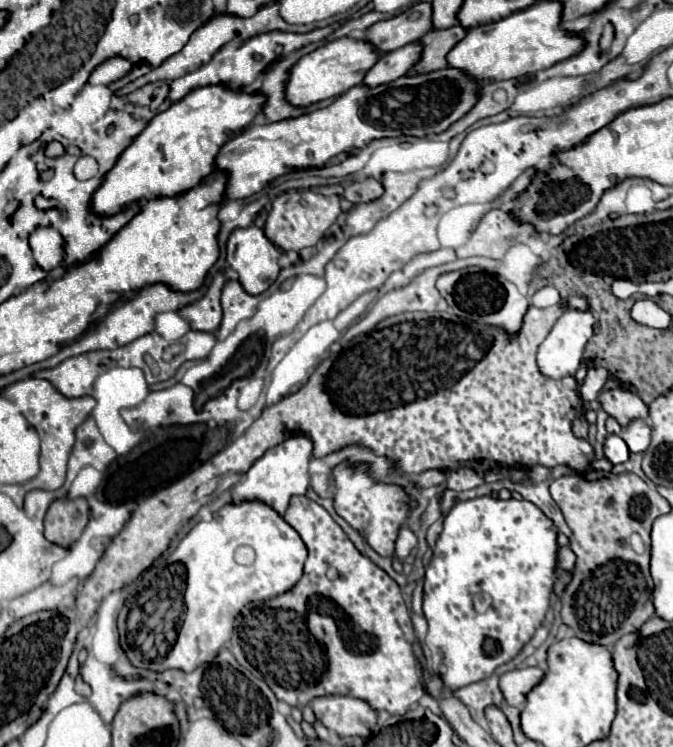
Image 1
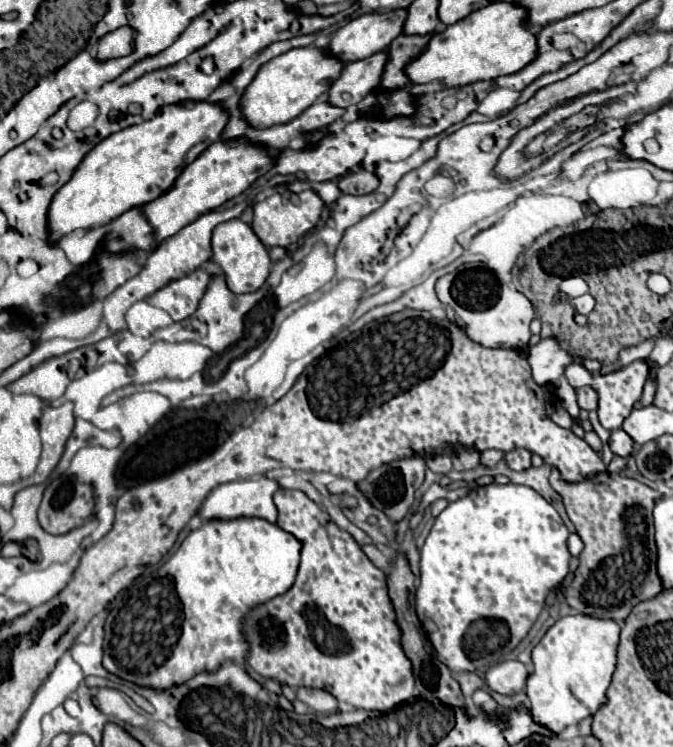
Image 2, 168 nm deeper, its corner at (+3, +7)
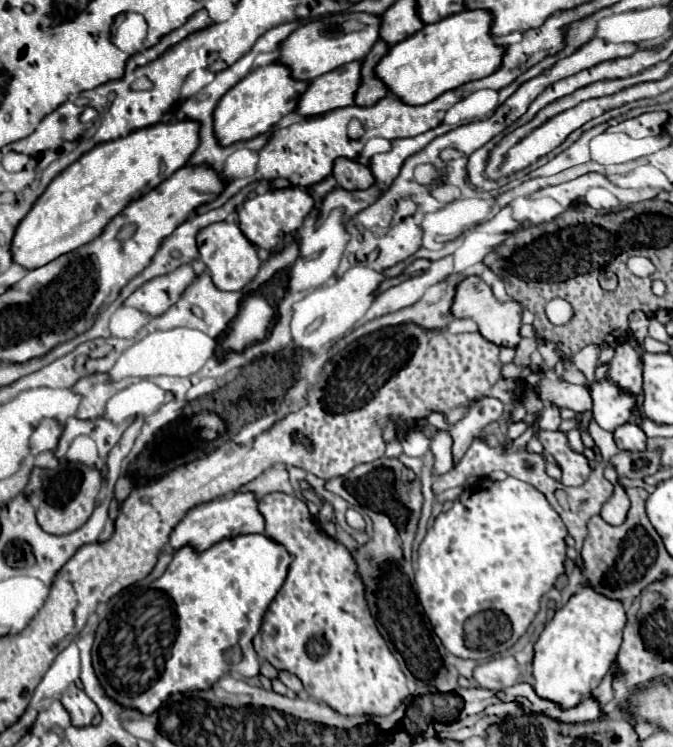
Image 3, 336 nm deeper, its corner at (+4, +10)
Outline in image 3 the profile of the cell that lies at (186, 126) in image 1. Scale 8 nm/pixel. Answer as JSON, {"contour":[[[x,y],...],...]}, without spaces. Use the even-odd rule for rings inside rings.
{"contour":[[[179,120],[135,130],[129,136],[97,144],[77,162],[65,168],[45,192],[37,198],[29,214],[15,228],[11,240],[13,262],[25,270],[41,268],[43,264],[67,254],[99,236],[111,218],[115,218],[129,202],[151,192],[173,172],[185,166],[199,144],[199,124]]]}

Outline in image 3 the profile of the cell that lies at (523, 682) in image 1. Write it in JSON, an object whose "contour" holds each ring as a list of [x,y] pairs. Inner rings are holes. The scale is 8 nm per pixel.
{"contour":[[[513,656],[495,658],[485,664],[479,664],[473,670],[473,678],[481,688],[501,690],[519,682],[519,668]]]}

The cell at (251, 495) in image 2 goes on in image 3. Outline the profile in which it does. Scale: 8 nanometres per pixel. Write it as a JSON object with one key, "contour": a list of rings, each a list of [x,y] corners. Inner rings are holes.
{"contour":[[[235,492],[231,498],[217,498],[207,504],[195,506],[171,532],[169,546],[173,548],[173,552],[177,552],[183,546],[191,546],[195,548],[195,552],[203,552],[221,540],[229,540],[243,534],[261,534],[263,530],[265,530],[265,520],[257,510],[255,496],[251,492],[249,494]]]}

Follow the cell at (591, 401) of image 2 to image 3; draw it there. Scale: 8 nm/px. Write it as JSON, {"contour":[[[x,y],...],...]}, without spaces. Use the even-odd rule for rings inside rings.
{"contour":[[[547,376],[539,382],[537,394],[545,404],[555,404],[557,408],[571,408],[575,412],[591,410],[591,396],[585,386],[567,384],[557,376]]]}

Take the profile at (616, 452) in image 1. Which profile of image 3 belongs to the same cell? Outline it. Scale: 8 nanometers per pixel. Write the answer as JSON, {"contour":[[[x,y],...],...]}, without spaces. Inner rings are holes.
{"contour":[[[625,422],[619,426],[615,432],[615,442],[619,450],[629,450],[629,452],[641,452],[647,448],[647,436],[645,432],[635,424],[635,422]]]}

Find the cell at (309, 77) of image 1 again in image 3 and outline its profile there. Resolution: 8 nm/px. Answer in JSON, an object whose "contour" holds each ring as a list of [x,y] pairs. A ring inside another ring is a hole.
{"contour":[[[269,64],[249,72],[243,80],[239,80],[231,90],[227,90],[221,96],[213,112],[213,132],[217,142],[221,146],[229,146],[265,134],[285,114],[295,110],[297,100],[305,90],[307,90],[307,82],[293,80],[289,68],[283,64]]]}

